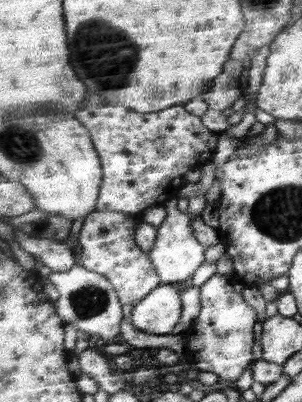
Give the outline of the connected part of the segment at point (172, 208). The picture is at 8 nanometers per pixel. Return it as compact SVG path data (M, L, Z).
M175 198L169 199L166 203L169 216L163 226L159 228L158 241L150 255L156 264L162 281L165 284L175 284L176 282L185 282L191 276L196 276L198 270L207 262L207 258L205 258L207 247L201 244L197 238L193 226L195 218L189 216L186 211L179 210Z

